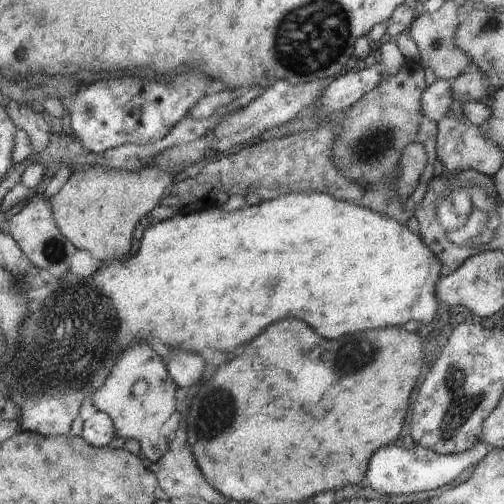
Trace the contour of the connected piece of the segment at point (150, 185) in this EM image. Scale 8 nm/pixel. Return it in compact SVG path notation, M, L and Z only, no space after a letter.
M91 167L85 171L75 170L69 182L61 187L61 192L49 200L59 230L62 230L65 238L78 249L91 252L97 260L103 262L125 261L133 253L131 242L137 224L149 213L151 214L155 206L162 204L162 200L174 182L173 172L165 172L163 168L143 167L138 171L126 171Z

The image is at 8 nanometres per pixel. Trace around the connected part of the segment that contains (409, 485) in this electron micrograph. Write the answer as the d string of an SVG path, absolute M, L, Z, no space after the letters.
M481 441L461 454L443 456L415 444L412 447L411 450L407 450L401 446L389 444L373 452L371 460L367 462L367 472L363 480L365 485L383 496L413 494L423 490L437 489L443 485L449 485L467 466L481 460L491 448L486 442Z

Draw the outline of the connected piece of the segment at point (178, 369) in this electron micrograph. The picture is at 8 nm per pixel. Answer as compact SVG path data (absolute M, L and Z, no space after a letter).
M170 348L168 371L171 378L179 388L188 388L190 392L195 390L193 382L201 376L203 362L197 354L185 352L176 348Z

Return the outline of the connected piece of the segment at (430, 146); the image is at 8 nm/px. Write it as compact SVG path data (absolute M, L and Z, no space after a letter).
M404 59L403 66L395 76L385 74L380 68L379 84L363 95L352 107L339 115L335 128L335 140L331 144L331 160L337 172L349 182L359 184L364 190L358 205L376 212L383 218L393 218L395 222L405 226L409 218L413 218L414 209L419 202L418 193L407 196L405 200L397 200L393 192L385 188L387 176L397 168L399 156L406 145L421 144L426 154L426 168L420 176L426 187L432 177L433 163L436 159L436 123L427 122L427 118L419 110L419 98L425 90L423 66L415 59Z

